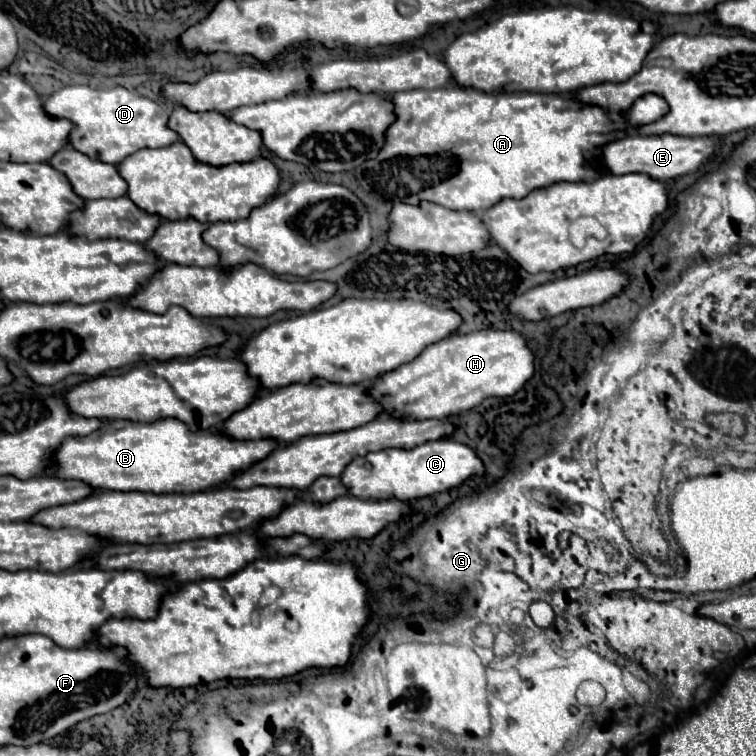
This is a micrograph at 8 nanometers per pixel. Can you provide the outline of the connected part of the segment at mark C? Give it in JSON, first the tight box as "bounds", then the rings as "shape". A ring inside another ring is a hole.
{"bounds":[340,439,484,499],"shape":[[[452,439],[426,441],[412,449],[382,449],[376,453],[368,453],[366,457],[356,457],[346,471],[340,475],[342,483],[350,487],[350,495],[358,499],[420,499],[440,491],[448,491],[458,487],[470,475],[482,475],[484,465],[476,457],[476,453]],[[368,461],[372,469],[364,469],[362,463]]]}

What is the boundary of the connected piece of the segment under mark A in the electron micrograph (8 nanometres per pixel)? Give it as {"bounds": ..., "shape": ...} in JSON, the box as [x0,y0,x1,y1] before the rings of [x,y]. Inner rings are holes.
{"bounds":[358,85,668,211],"shape":[[[448,85],[440,89],[414,89],[390,95],[394,103],[396,121],[386,129],[386,143],[378,151],[376,159],[368,159],[358,167],[358,187],[368,191],[378,201],[392,203],[438,203],[454,211],[484,211],[496,205],[500,199],[524,199],[530,191],[550,187],[562,181],[592,181],[598,177],[600,147],[616,137],[632,133],[638,125],[652,123],[668,113],[668,105],[658,95],[640,97],[628,111],[628,121],[618,123],[608,119],[604,109],[578,105],[574,97],[558,97],[544,93],[482,93],[476,89],[464,89]],[[418,157],[448,157],[454,159],[456,169],[442,181],[422,185],[418,189],[416,159]]]}

